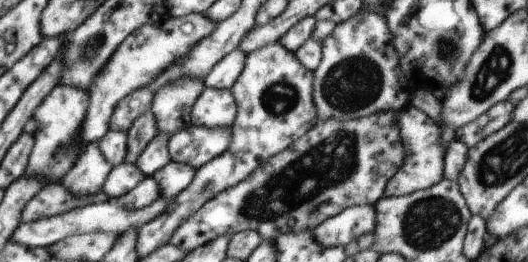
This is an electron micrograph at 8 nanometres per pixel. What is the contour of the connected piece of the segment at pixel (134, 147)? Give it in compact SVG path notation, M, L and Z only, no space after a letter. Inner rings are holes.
M150 109L134 120L127 131L127 156L124 162L135 164L142 150L157 134L157 121Z

